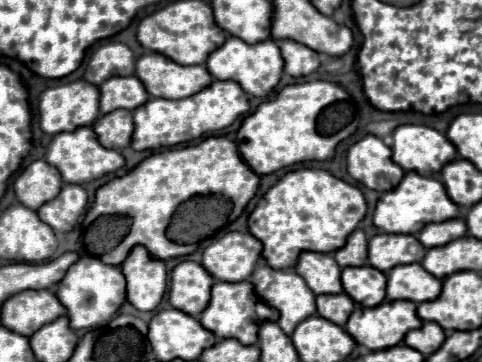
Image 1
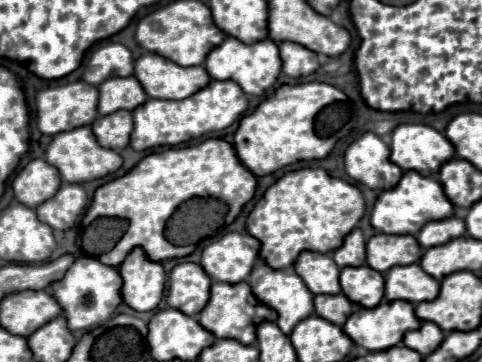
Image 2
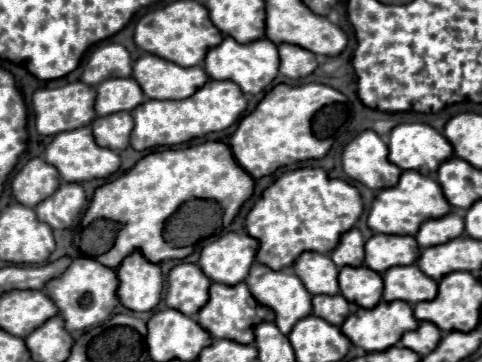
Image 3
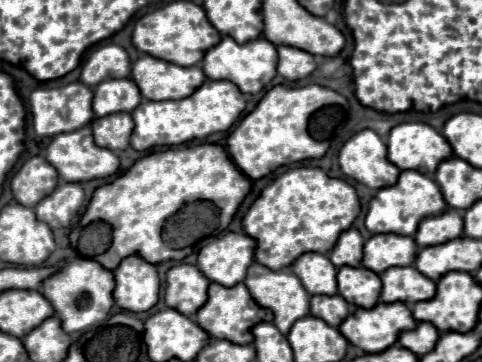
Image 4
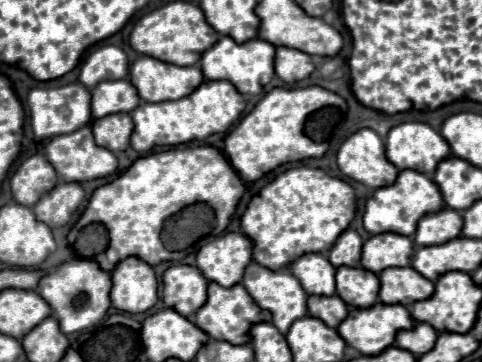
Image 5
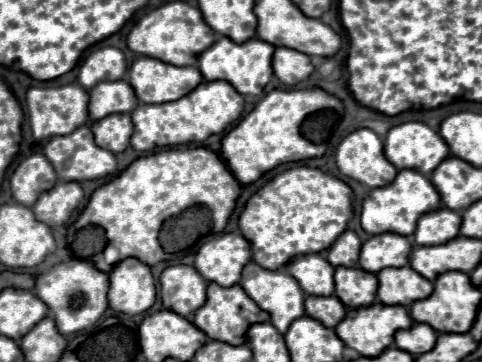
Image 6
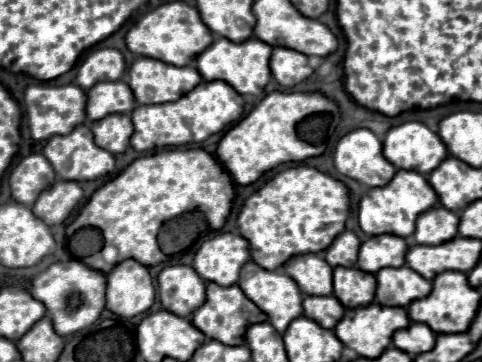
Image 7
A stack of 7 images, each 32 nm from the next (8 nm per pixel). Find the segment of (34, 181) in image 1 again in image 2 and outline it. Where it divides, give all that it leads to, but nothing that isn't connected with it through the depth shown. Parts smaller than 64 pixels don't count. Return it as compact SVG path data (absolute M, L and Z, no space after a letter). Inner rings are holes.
M36 158L14 178L12 188L18 202L28 208L36 208L44 200L50 200L58 192L60 184L62 180L58 170L52 168L46 160Z

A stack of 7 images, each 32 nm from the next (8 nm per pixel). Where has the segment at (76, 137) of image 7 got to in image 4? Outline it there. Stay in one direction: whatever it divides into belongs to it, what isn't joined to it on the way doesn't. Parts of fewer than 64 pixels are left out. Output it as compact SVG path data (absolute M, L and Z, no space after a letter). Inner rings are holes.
M90 126L78 128L76 132L64 132L60 136L54 136L46 148L46 160L58 170L58 174L64 182L86 182L86 180L94 180L94 178L108 178L120 166L120 160L112 150L100 148L94 144Z

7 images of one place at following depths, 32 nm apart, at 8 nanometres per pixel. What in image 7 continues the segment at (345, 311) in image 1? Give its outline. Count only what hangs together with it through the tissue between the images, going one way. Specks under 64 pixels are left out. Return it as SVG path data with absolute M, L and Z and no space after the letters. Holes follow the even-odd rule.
M306 296L304 316L316 320L324 328L334 328L344 316L344 306L336 296Z

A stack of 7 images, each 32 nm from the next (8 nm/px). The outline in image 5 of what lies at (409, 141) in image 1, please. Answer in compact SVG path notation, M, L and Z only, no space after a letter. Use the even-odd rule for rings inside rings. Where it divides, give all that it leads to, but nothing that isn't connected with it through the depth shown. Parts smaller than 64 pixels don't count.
M406 122L390 130L386 156L398 170L418 170L432 176L436 166L450 156L448 142L424 122Z

